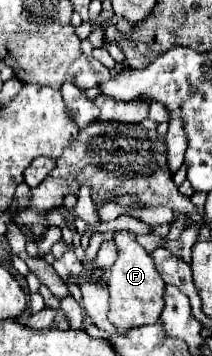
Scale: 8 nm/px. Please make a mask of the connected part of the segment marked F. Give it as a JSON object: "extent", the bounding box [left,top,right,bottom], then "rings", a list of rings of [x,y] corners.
{"extent":[106,230,164,332],"rings":[[[120,230],[114,234],[114,242],[118,248],[116,262],[106,274],[106,286],[110,292],[110,320],[114,326],[124,332],[134,326],[152,324],[160,318],[164,308],[164,280],[154,264],[154,258],[136,242],[136,234],[130,230]]]}

